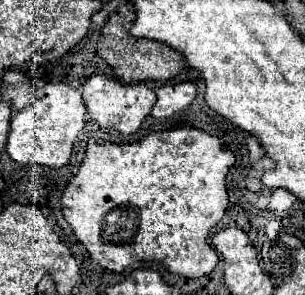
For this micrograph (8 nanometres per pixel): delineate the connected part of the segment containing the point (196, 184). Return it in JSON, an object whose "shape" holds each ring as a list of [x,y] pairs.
{"shape":[[[188,125],[150,133],[132,145],[90,141],[80,171],[64,191],[62,211],[76,239],[88,249],[90,257],[108,271],[122,273],[132,263],[158,261],[176,275],[202,277],[212,273],[218,263],[218,255],[208,245],[208,235],[226,213],[226,175],[232,165],[234,153],[218,137]]]}

